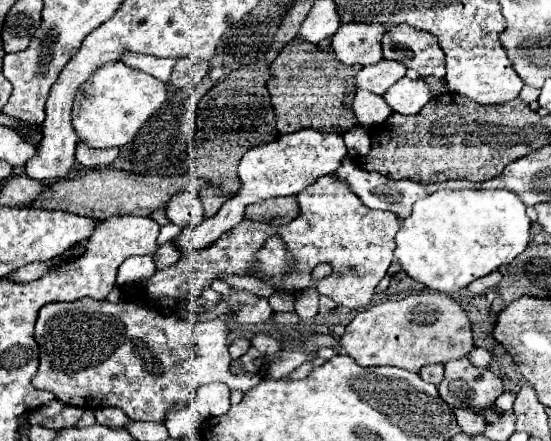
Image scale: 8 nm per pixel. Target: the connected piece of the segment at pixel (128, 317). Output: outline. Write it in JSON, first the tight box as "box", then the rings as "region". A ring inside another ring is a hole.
{"box":[32,298,260,422],"region":[[[80,298],[74,302],[52,302],[40,308],[34,340],[40,350],[40,368],[32,384],[52,392],[60,402],[80,408],[122,408],[132,420],[162,422],[166,410],[176,404],[192,404],[196,390],[208,382],[222,382],[231,390],[246,393],[260,382],[259,373],[237,376],[230,372],[228,352],[228,316],[218,316],[210,322],[188,322],[180,316],[164,316],[156,306],[144,302],[96,302]]]}

